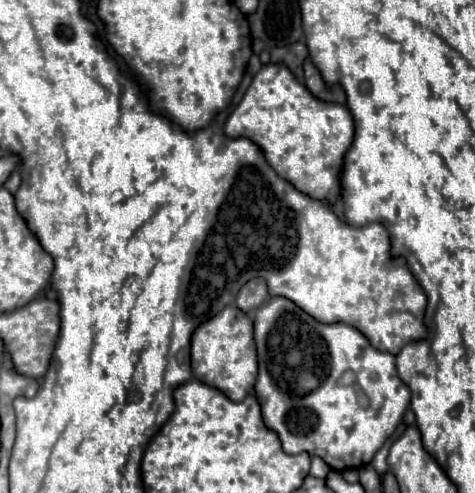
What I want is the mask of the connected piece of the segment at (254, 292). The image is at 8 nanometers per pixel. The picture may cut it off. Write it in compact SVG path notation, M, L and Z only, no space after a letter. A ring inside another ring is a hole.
M250 279L238 293L236 297L236 307L240 307L240 311L250 313L254 309L258 309L264 301L268 299L268 287L264 283L264 279Z

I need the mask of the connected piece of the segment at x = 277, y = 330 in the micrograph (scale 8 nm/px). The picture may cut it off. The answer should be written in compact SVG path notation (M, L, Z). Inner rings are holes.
M272 297L256 311L254 339L260 367L256 397L262 405L264 423L280 435L284 451L290 455L306 451L322 457L336 471L368 465L374 453L394 433L406 407L410 405L410 391L396 373L396 359L392 367L392 355L374 349L354 327L344 323L320 323L284 297ZM372 373L378 375L376 381L370 379ZM346 375L354 375L354 381L346 381Z

